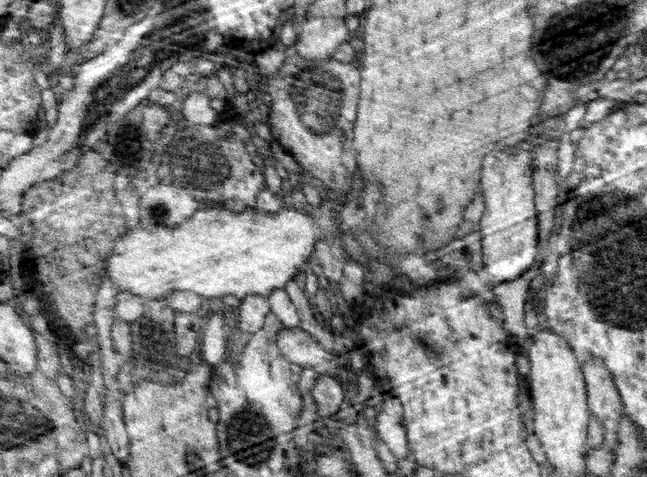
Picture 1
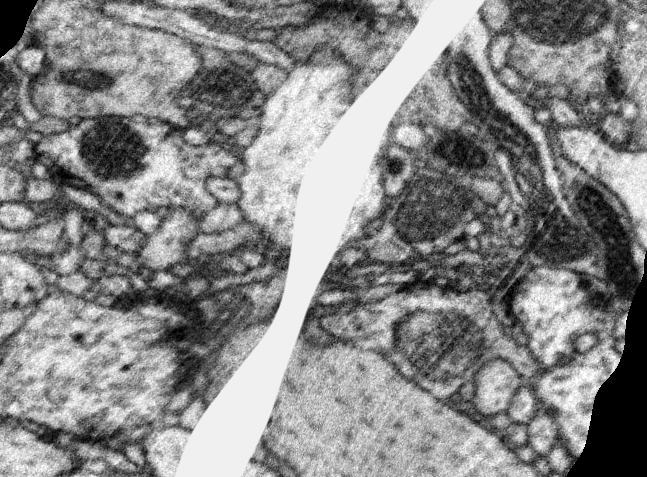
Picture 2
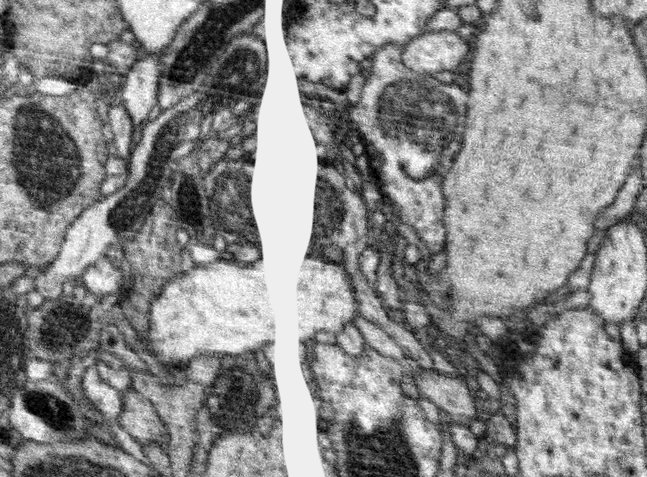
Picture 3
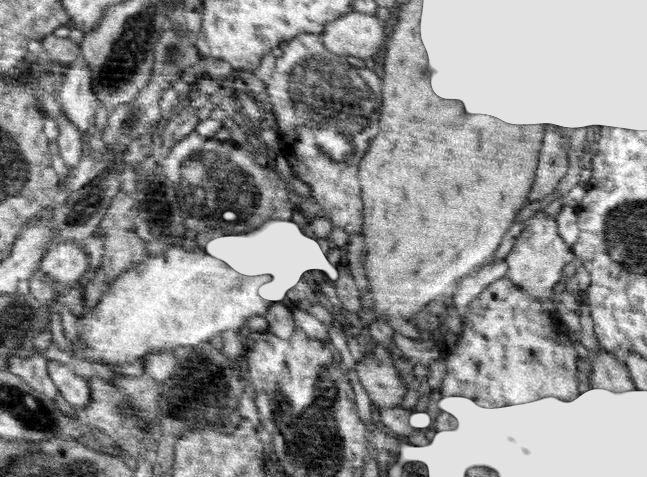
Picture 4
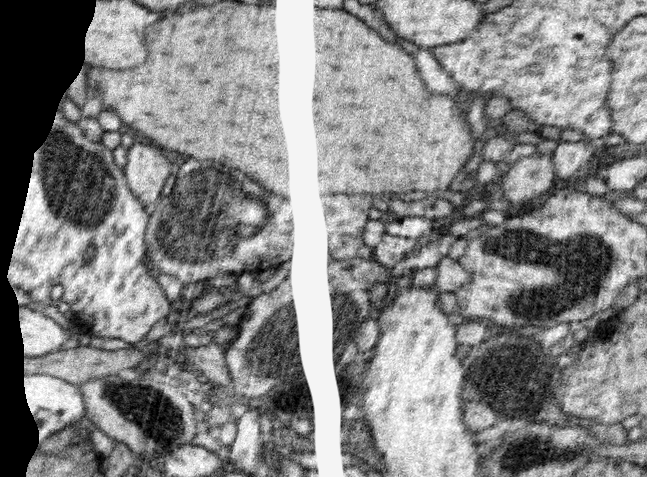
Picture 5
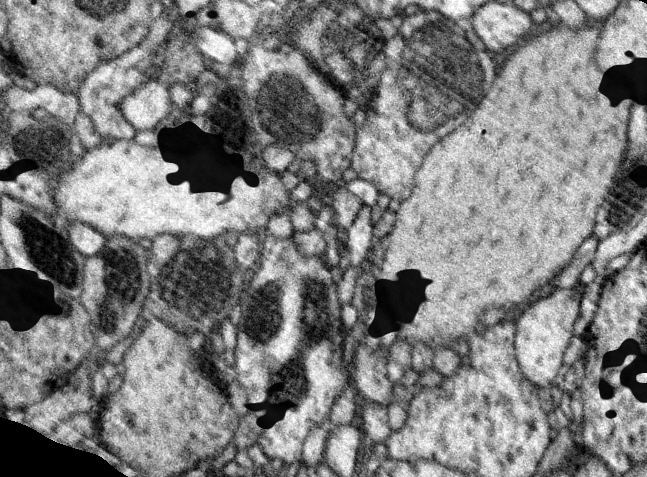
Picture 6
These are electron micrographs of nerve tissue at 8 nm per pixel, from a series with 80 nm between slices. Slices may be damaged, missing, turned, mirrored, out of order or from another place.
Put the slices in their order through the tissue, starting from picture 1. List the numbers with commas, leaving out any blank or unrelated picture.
1, 2, 3, 4, 5, 6

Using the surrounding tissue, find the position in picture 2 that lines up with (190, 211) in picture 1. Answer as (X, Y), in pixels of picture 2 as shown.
(386, 187)

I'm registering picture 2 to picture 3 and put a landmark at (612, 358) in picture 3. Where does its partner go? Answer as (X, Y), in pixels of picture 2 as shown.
(101, 422)

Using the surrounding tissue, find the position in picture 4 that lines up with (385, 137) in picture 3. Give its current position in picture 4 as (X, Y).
(298, 119)

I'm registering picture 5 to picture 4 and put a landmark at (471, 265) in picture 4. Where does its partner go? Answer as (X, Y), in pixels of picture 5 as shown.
(412, 82)

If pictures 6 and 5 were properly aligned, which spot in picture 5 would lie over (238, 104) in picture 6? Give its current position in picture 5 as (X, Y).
(294, 390)

